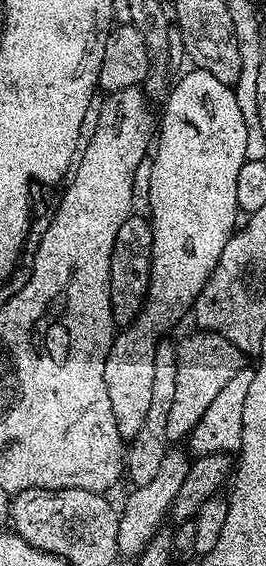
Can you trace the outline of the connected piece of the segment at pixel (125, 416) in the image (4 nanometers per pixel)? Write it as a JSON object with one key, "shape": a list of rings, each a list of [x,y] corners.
{"shape":[[[189,69],[172,87],[173,84],[164,96],[161,132],[156,132],[155,150],[148,164],[147,215],[153,225],[149,288],[136,321],[114,334],[103,369],[111,413],[115,413],[115,429],[126,441],[139,433],[151,406],[155,349],[177,319],[192,312],[193,303],[207,285],[215,265],[219,265],[223,245],[227,245],[239,223],[235,184],[246,161],[247,125],[243,125],[236,90],[211,77],[211,73],[196,69]]]}

